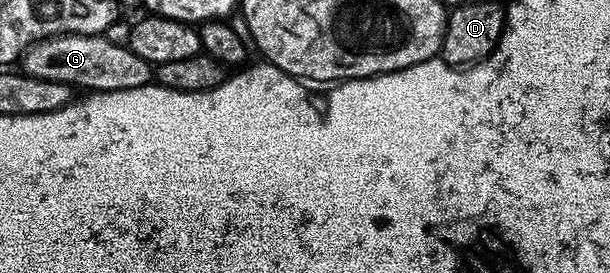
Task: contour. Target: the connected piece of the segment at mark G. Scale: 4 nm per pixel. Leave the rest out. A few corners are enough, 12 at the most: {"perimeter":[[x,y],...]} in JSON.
{"perimeter":[[99,34],[41,38],[23,73],[88,92],[153,81],[153,63]]}

